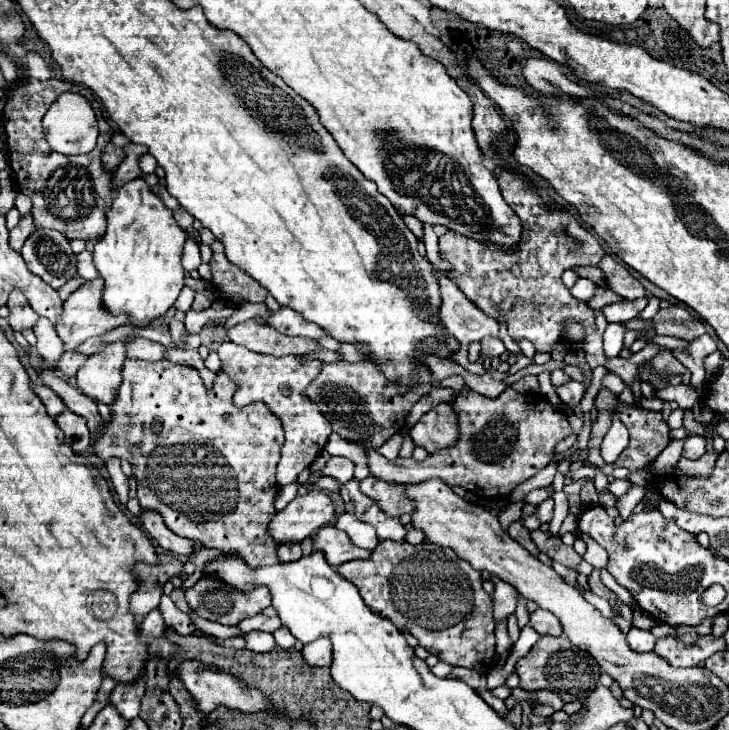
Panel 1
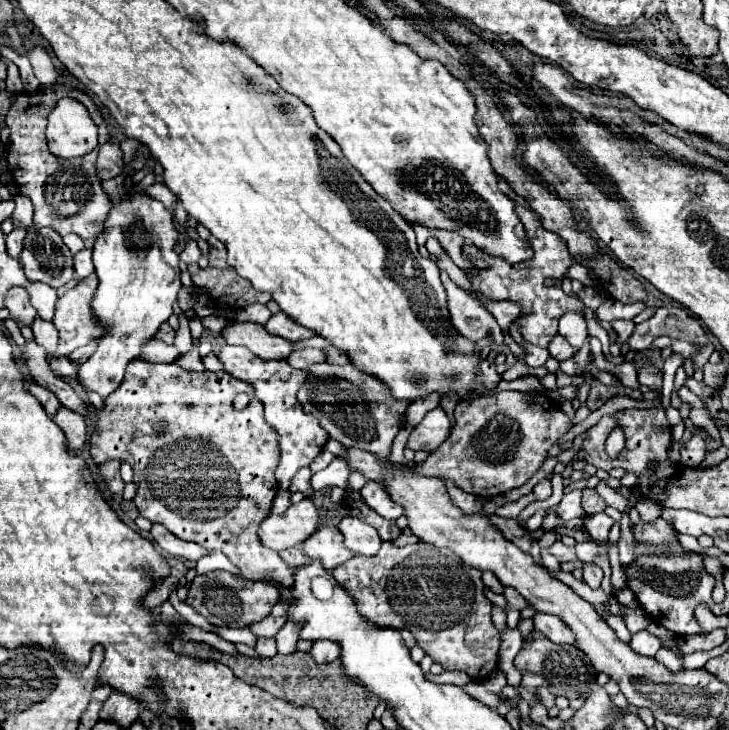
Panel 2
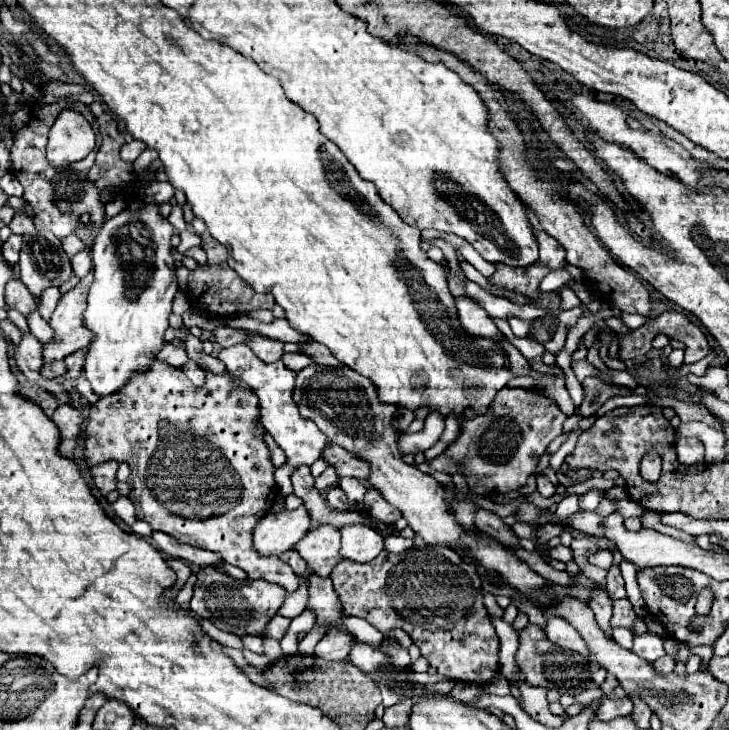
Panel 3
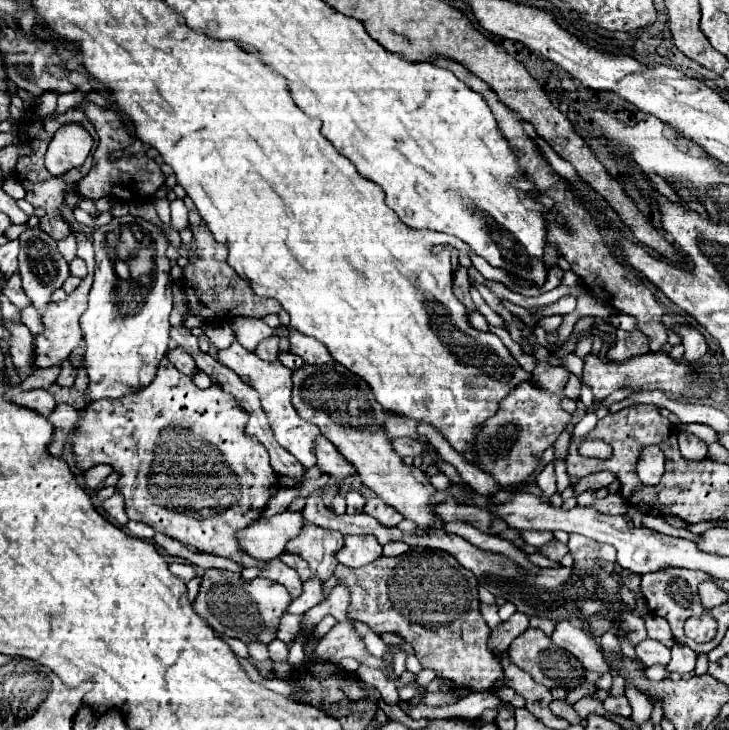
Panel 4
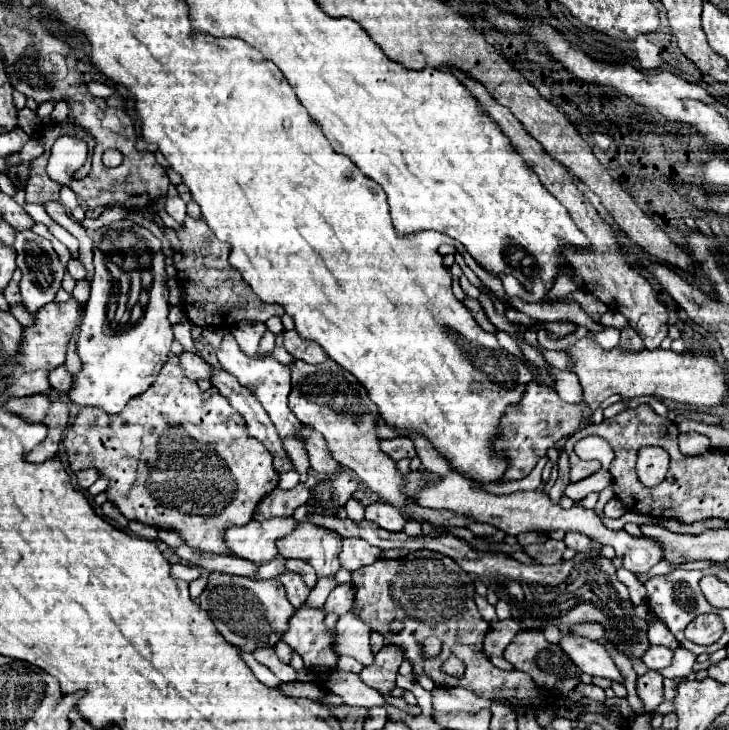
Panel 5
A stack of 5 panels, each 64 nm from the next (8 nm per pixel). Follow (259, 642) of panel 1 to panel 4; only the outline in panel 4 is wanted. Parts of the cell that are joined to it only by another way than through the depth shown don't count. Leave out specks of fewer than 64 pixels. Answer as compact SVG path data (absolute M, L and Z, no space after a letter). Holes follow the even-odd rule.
M278 638L268 644L268 652L270 652L272 662L286 662L286 658L288 658L288 646L282 644Z

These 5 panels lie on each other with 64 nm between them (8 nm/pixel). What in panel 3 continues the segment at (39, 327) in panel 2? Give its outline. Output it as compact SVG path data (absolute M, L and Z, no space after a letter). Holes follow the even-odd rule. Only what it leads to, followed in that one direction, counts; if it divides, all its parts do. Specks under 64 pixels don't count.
M38 312L28 314L26 320L28 320L28 326L30 326L30 332L40 340L40 344L48 344L48 342L54 340L54 334L52 334L50 324Z

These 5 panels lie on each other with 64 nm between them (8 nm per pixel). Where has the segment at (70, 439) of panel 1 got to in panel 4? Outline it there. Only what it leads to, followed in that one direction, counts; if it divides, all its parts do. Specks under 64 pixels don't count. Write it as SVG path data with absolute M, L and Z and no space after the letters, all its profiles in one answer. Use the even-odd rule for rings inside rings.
M58 404L56 410L50 414L50 422L54 424L56 432L54 432L54 438L52 438L52 444L50 444L50 454L52 456L62 456L64 452L64 446L66 442L70 440L70 436L74 434L76 430L76 424L78 424L78 410L70 404Z

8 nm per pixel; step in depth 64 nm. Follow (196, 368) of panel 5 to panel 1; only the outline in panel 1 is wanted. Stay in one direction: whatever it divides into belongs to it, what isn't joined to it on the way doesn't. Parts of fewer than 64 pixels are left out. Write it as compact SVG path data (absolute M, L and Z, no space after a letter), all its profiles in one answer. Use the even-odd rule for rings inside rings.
M132 338L124 342L126 358L142 358L142 360L160 360L164 354L164 346L144 338Z

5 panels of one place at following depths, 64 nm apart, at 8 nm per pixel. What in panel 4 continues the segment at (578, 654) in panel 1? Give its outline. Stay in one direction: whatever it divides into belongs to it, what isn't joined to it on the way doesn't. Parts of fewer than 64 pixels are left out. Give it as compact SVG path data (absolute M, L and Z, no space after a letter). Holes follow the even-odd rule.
M528 628L510 644L510 660L524 672L528 672L538 684L544 684L548 688L558 688L558 684L566 688L576 688L586 682L582 664L570 654L564 654L558 646L552 646L552 640L538 628Z

